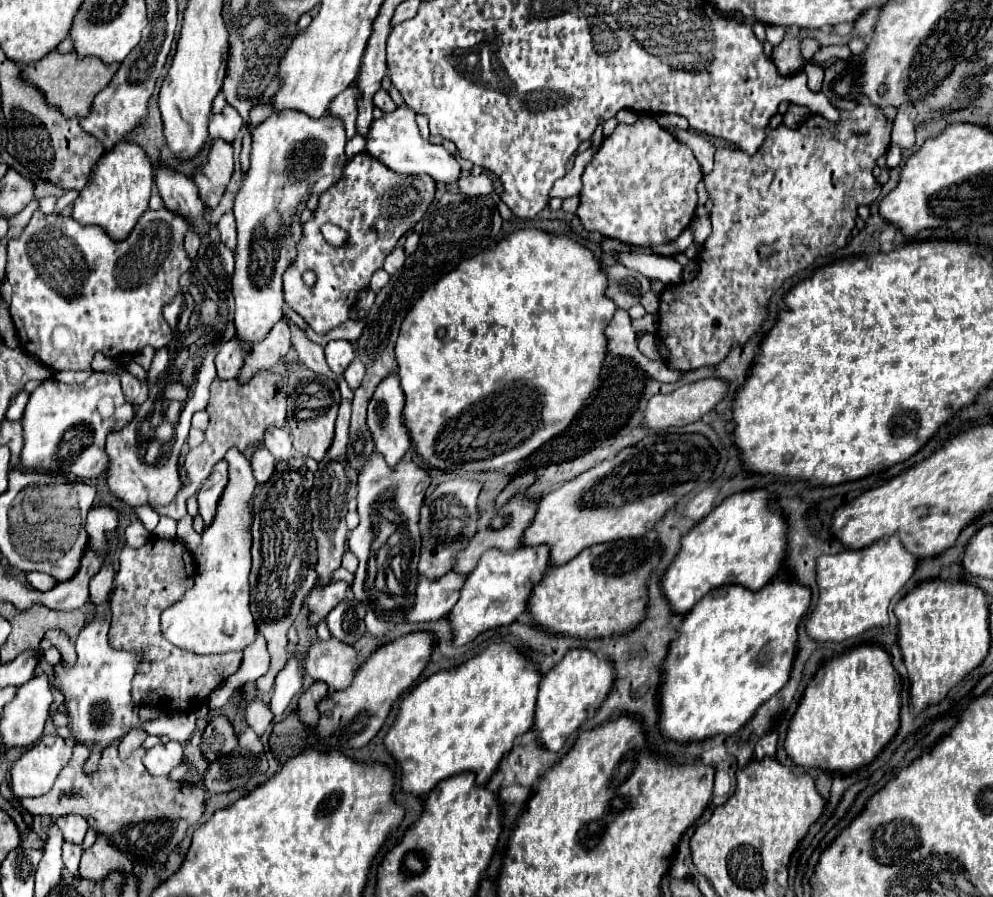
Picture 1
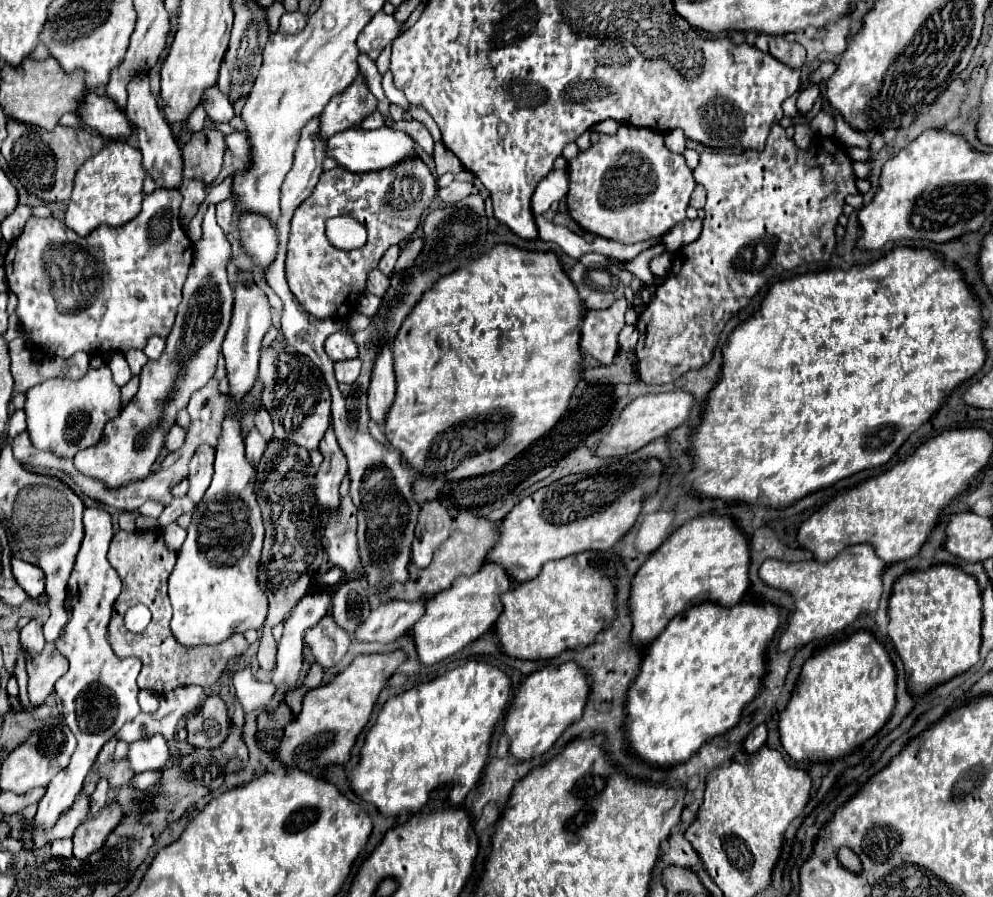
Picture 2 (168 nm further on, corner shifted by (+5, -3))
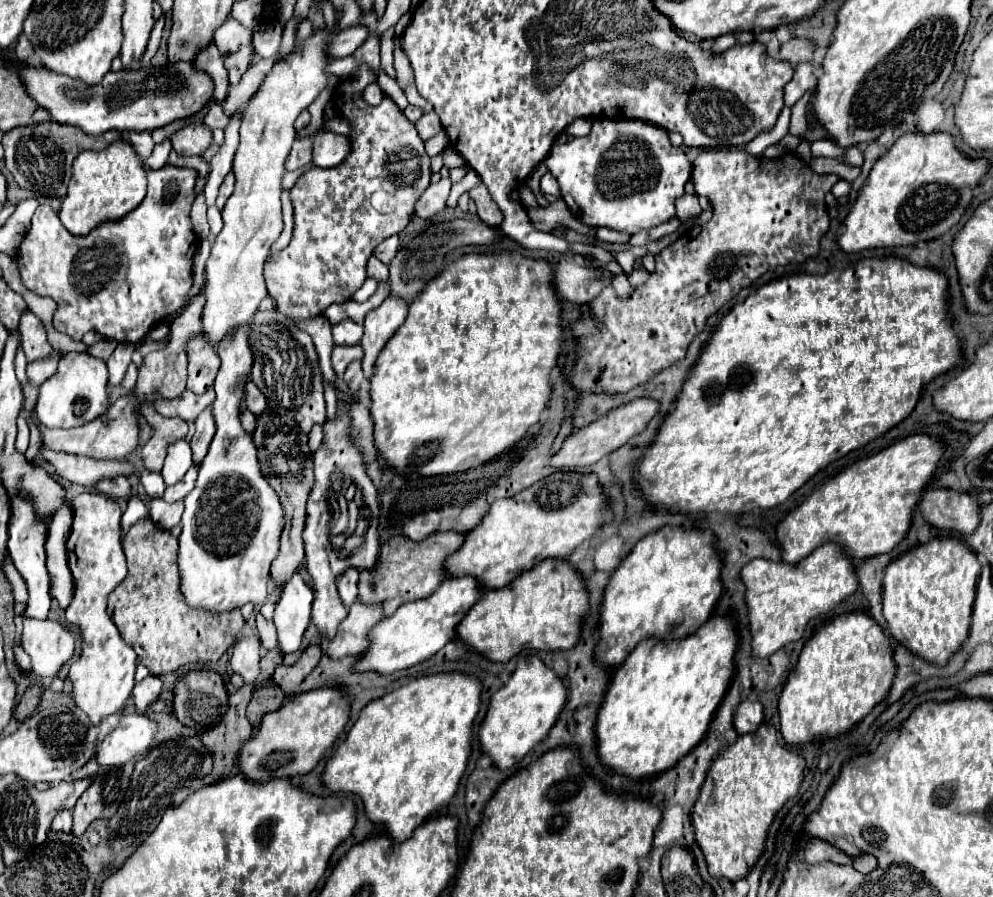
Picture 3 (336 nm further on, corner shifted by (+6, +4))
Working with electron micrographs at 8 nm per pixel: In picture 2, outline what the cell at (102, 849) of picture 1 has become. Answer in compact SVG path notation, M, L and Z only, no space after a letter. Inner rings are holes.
M113 801L103 807L97 815L87 815L85 821L75 829L73 835L73 855L79 859L87 859L103 841L107 839L107 833L121 821L121 807Z

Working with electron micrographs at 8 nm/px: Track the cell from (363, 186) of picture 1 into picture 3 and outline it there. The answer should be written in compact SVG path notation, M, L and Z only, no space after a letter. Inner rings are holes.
M360 66L356 76L340 80L338 90L332 94L332 102L338 106L338 112L352 122L352 154L336 168L310 168L298 178L290 192L294 206L294 236L290 244L264 266L268 294L276 300L278 312L294 320L316 316L334 302L350 300L354 290L366 280L366 262L372 256L372 250L384 238L400 234L408 226L418 198L424 194L426 186L430 186L430 158L424 152L424 142L414 124L408 122L400 108L388 98L376 108L368 106L362 100L362 90L370 82L374 82L374 74L368 66Z

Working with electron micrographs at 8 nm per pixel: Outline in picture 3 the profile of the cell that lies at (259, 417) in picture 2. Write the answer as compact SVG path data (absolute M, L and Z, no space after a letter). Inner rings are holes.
M248 382L248 384L246 384L246 398L244 398L244 402L246 402L246 408L248 408L254 416L260 416L260 414L266 410L266 398L264 398L264 394L256 388L254 382Z

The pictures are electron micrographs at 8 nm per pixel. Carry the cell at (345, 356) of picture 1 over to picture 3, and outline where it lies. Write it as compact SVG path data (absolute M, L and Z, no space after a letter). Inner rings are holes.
M342 320L340 324L332 326L332 338L334 338L336 346L354 346L354 344L360 344L362 326L358 326L352 320Z

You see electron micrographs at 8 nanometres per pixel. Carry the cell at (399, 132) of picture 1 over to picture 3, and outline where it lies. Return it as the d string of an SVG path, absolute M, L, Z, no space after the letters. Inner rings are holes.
M318 134L312 146L312 160L320 168L332 168L344 162L344 158L350 154L350 138L344 134Z

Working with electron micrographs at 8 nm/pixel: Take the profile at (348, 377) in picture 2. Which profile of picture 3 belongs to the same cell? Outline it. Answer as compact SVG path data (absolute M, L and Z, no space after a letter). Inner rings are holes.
M356 344L356 346L334 346L334 350L332 350L332 368L334 368L334 372L338 376L342 376L346 366L350 362L354 362L354 360L360 362L362 356L364 354L362 354L362 346L360 344Z

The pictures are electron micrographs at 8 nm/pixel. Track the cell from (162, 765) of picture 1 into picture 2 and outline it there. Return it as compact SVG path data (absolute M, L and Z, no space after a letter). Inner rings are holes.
M159 733L149 735L141 741L133 741L133 743L129 743L129 751L127 751L125 759L129 761L129 767L135 773L149 771L149 769L159 769L169 759L167 741Z

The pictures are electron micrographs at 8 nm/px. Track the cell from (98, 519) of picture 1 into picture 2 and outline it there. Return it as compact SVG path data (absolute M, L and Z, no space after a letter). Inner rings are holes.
M87 507L83 511L83 525L85 537L69 579L69 591L73 595L71 617L55 641L59 651L69 661L69 671L55 683L55 693L63 701L63 715L69 729L77 737L77 749L69 765L53 777L43 799L39 801L33 831L49 829L59 815L73 805L103 743L107 743L125 721L135 719L139 713L137 703L131 703L131 699L137 699L139 693L137 675L141 671L141 661L137 657L119 659L107 641L107 625L113 613L113 603L121 593L119 573L107 561L107 549L113 537L111 515L105 509Z

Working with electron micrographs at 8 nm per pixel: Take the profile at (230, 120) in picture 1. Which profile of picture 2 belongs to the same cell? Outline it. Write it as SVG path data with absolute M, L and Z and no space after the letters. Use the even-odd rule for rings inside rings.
M217 83L203 93L201 105L203 105L203 109L207 111L207 115L209 115L213 121L217 121L217 123L229 123L229 121L233 119L233 115L235 115L233 103L231 103L229 97L217 87Z

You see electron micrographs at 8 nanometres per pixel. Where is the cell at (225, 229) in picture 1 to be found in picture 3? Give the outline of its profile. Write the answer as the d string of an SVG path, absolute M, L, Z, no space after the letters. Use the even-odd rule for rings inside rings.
M230 172L230 174L228 174L228 178L222 182L220 192L218 192L218 198L216 198L216 206L218 206L218 210L222 210L222 208L224 208L226 200L228 200L228 198L230 198L230 194L232 194L232 188L234 188L234 174Z

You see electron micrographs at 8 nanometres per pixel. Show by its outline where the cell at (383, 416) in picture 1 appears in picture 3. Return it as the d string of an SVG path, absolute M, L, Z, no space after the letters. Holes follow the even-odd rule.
M386 298L378 308L374 308L364 322L364 336L362 336L362 348L364 348L364 360L362 368L366 378L370 380L374 376L374 362L376 356L384 350L386 342L392 338L392 334L402 326L404 318L408 314L408 306L404 300Z

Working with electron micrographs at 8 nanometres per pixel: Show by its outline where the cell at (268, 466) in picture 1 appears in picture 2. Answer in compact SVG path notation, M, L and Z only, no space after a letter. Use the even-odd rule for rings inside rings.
M251 429L245 437L245 453L253 465L259 463L259 457L263 455L265 447L267 447L267 441L263 439L263 435L257 429Z

